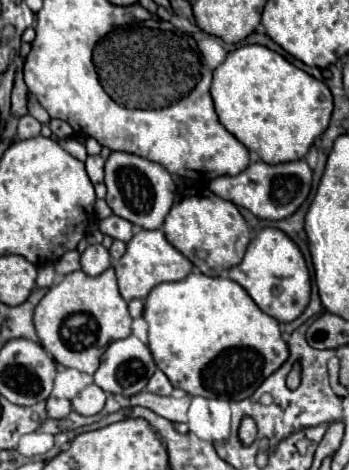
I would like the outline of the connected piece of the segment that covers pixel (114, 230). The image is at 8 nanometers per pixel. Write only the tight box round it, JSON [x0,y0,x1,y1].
[98,215,134,243]

